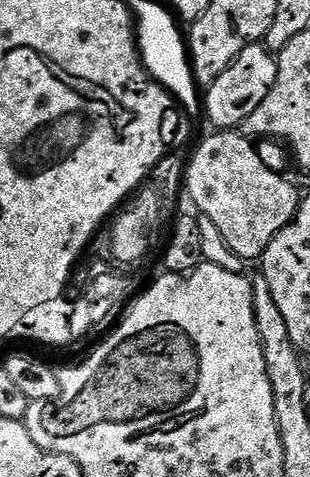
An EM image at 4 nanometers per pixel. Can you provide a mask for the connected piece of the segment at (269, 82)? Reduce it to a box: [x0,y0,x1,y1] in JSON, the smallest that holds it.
[205,42,279,129]

